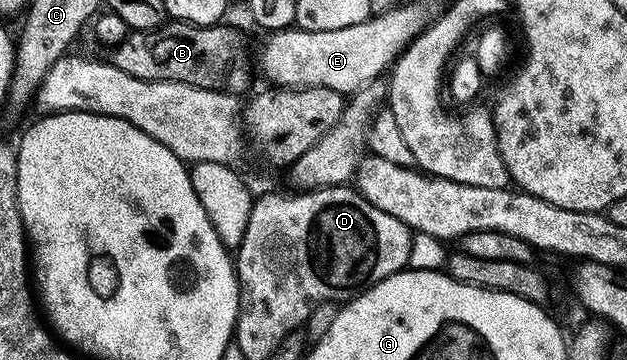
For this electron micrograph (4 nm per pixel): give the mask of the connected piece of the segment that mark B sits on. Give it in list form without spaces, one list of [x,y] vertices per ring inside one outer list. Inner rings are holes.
[[[167,21],[151,31],[128,30],[120,43],[114,44],[115,51],[109,62],[131,77],[147,82],[184,82],[185,85],[218,88],[225,92],[242,93],[251,83],[251,71],[247,68],[247,55],[243,52],[243,39],[228,25],[198,27],[192,23]]]

